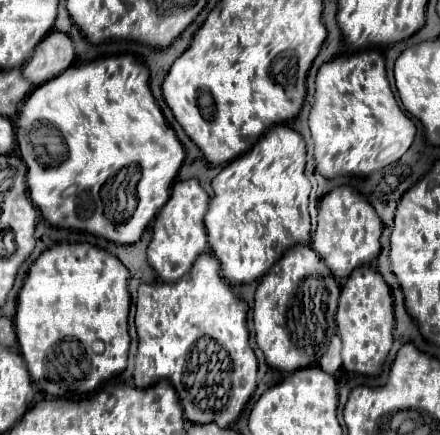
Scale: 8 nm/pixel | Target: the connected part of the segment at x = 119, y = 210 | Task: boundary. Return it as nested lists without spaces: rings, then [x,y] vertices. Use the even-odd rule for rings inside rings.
[[[110,55],[90,63],[72,65],[54,79],[38,85],[24,101],[16,119],[16,133],[20,133],[20,141],[16,143],[28,167],[26,179],[32,203],[40,209],[42,217],[50,225],[80,229],[114,243],[132,245],[140,241],[148,223],[166,205],[172,183],[184,159],[184,149],[180,149],[180,141],[156,105],[148,77],[150,73],[146,65],[134,55]],[[32,121],[52,121],[52,125],[60,129],[60,137],[64,137],[64,149],[68,149],[68,157],[64,157],[60,165],[40,165],[40,161],[32,157],[32,149],[24,149],[24,129],[28,129]],[[72,185],[78,187],[78,193],[74,197],[64,197],[66,189]]]

